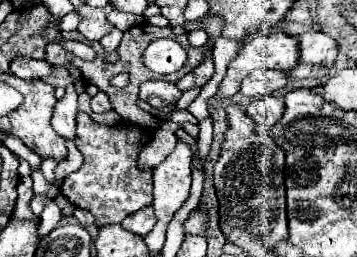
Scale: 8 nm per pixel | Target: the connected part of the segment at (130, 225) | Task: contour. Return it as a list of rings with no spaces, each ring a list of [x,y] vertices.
[[[145,206],[145,208],[141,208],[139,212],[127,216],[127,218],[121,222],[121,226],[127,228],[127,230],[131,230],[131,232],[135,232],[135,234],[145,236],[145,234],[149,234],[149,232],[153,230],[155,222],[157,222],[157,218],[155,218],[155,214],[153,214],[153,206]]]

